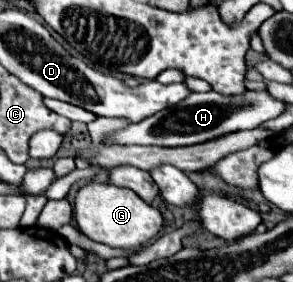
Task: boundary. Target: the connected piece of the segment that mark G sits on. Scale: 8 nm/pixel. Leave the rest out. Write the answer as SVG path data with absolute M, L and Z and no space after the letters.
M88 182L86 186L80 188L74 202L74 218L78 228L94 242L122 250L140 250L164 226L164 218L160 210L146 204L132 190L118 188L114 184L96 184L96 182Z

